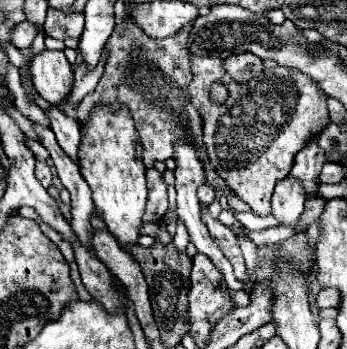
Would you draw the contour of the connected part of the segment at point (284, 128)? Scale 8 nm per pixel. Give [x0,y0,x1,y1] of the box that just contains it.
[189,56,331,216]

